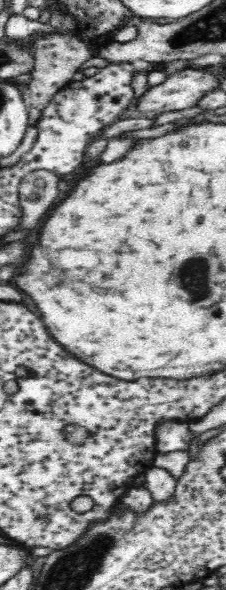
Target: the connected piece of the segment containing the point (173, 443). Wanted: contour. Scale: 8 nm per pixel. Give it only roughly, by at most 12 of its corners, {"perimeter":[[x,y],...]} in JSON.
{"perimeter":[[181,421],[161,423],[161,453],[186,451],[197,433]]}

